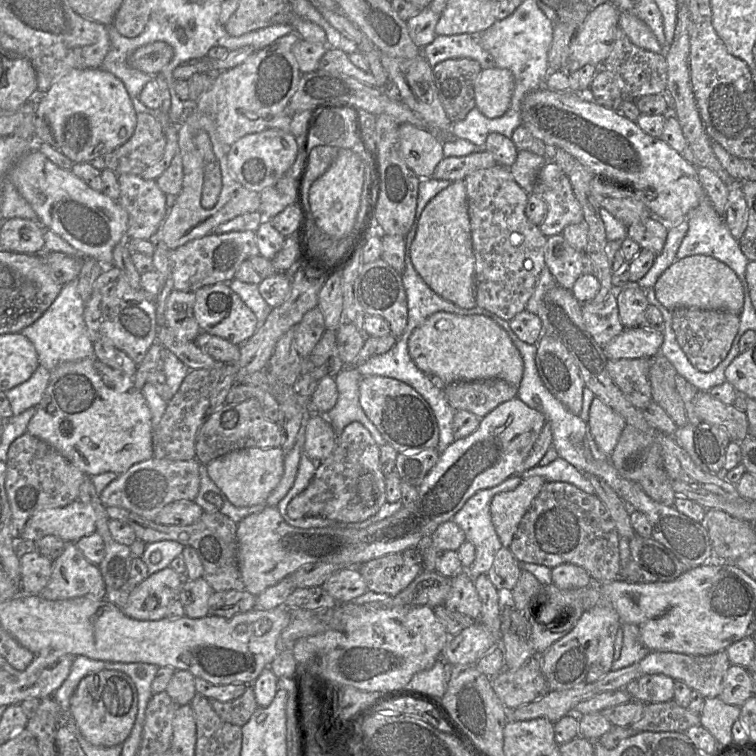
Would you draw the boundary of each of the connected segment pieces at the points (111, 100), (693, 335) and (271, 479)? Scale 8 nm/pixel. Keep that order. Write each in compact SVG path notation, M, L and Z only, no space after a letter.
M101 68L73 70L54 82L45 94L38 96L35 103L37 115L49 125L57 150L74 164L90 163L96 158L105 156L127 142L134 133L136 112L124 84Z
M698 308L672 310L672 329L690 363L701 372L713 371L728 355L740 326L740 316Z
M257 447L235 450L211 461L207 473L227 499L236 507L265 503L278 486L284 473L284 452L281 447Z

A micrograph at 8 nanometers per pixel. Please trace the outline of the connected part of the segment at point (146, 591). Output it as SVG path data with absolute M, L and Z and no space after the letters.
M170 567L151 574L130 593L121 610L136 620L166 618L169 607L178 599L183 581L184 577Z

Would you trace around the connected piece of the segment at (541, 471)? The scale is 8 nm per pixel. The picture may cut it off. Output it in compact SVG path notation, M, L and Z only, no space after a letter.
M557 457L554 461L546 466L535 466L521 474L523 478L529 478L532 476L542 477L545 482L567 482L578 487L582 491L588 494L595 494L594 487L586 478L586 476L576 469L569 462L562 457Z

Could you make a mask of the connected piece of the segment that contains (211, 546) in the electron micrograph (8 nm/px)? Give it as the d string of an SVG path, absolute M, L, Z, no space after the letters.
M107 507L109 519L122 521L133 528L136 537L146 544L170 540L183 546L190 546L198 553L203 568L203 578L213 588L214 592L226 590L245 590L240 568L238 565L237 523L222 513L207 513L192 525L176 526L162 525L144 519L137 514L119 507Z

